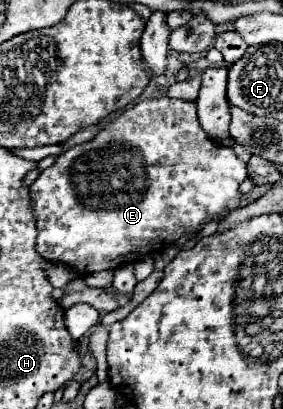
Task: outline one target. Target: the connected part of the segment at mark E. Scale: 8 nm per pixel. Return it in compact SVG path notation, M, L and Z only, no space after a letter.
M150 98L150 100L142 100L134 106L128 106L114 122L110 122L94 140L86 142L86 144L78 144L66 152L62 152L56 162L46 168L44 172L40 172L40 176L36 178L36 182L28 188L32 194L32 212L36 214L36 230L38 230L38 238L36 238L36 252L48 260L48 262L56 262L56 264L64 264L72 270L76 270L80 276L86 274L94 274L94 272L102 272L102 270L114 270L118 266L136 262L140 254L144 254L144 248L162 248L166 244L176 242L178 238L182 238L184 234L190 232L198 232L202 230L204 224L208 224L210 216L222 218L228 212L236 210L240 206L240 202L244 200L244 194L240 194L240 184L246 180L246 164L240 162L236 158L236 154L226 148L226 146L218 146L216 142L212 142L208 138L208 134L204 134L198 116L196 116L196 102L186 102L186 100L172 100L172 98Z

